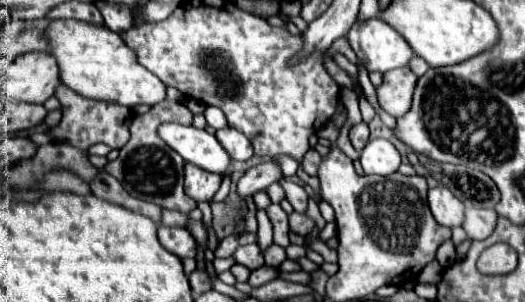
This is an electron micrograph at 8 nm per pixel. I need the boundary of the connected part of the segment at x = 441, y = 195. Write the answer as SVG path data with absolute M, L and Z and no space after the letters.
M438 183L436 187L428 189L428 205L430 205L434 219L440 225L444 225L444 227L462 225L464 203L460 203L458 197L454 197L446 185Z

